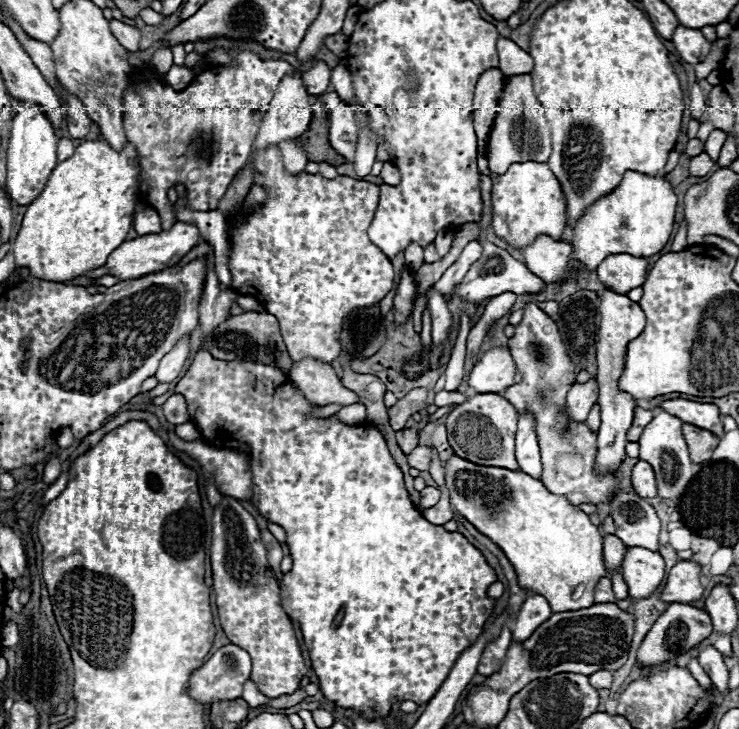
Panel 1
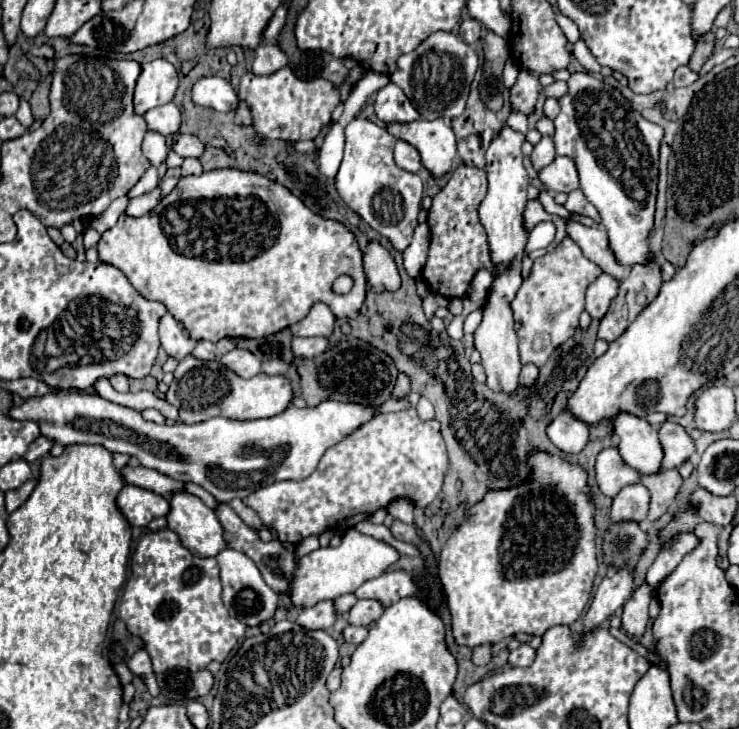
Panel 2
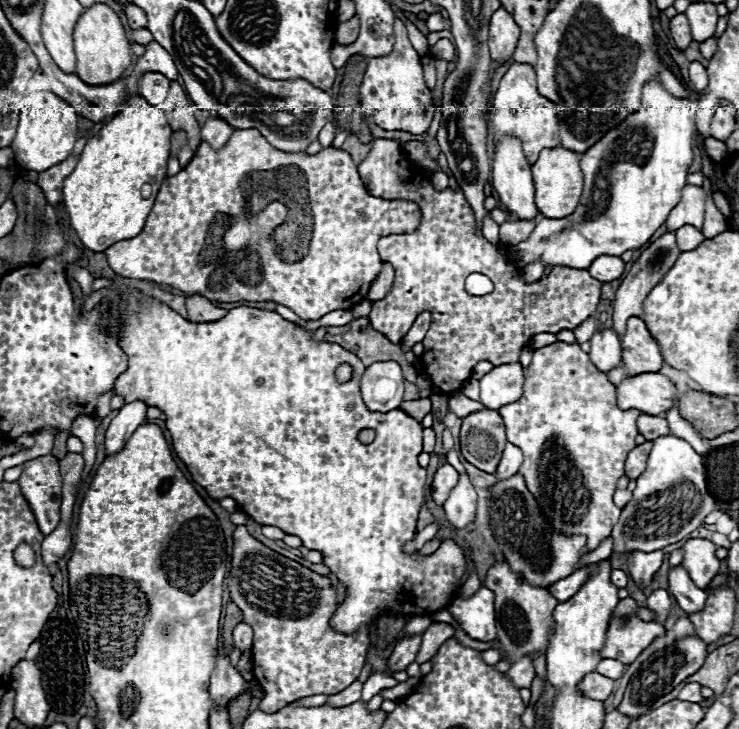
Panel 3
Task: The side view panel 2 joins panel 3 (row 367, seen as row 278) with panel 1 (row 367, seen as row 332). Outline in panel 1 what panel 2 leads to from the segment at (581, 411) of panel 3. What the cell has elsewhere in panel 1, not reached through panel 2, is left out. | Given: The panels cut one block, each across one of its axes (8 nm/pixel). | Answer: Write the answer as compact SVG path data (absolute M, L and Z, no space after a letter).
M526 304L522 320L516 324L514 336L508 340L508 348L516 360L522 380L508 388L504 394L518 412L532 412L536 418L536 434L542 452L542 482L552 494L566 496L572 504L598 504L608 502L616 488L616 474L596 476L594 456L596 456L596 434L588 430L586 424L568 424L564 414L566 394L574 384L574 368L564 352L564 342L560 338L556 322L542 312L536 304Z

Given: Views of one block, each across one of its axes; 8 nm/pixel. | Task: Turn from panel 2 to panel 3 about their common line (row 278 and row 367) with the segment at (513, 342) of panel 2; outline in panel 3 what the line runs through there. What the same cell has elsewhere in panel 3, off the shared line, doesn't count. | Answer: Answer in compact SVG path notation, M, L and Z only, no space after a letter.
M520 362L494 366L480 378L480 402L490 410L498 410L504 404L520 400L522 384L524 372Z

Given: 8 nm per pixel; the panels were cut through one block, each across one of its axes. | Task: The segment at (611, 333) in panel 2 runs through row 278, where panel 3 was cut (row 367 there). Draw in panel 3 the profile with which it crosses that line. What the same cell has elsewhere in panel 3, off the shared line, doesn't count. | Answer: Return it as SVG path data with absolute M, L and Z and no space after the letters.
M632 316L626 322L626 332L620 338L622 342L622 364L626 366L628 376L638 376L644 372L658 372L663 365L660 348L656 340L646 330L646 324Z

